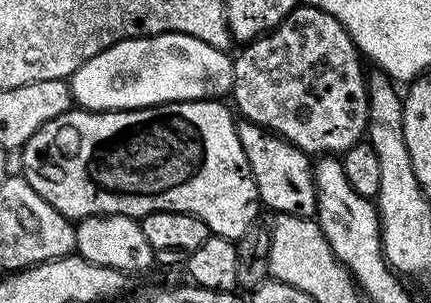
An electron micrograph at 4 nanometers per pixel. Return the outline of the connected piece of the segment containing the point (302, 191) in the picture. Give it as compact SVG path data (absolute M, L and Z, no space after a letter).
M237 122L236 132L246 152L246 161L250 161L250 173L254 173L254 185L260 194L261 204L267 210L269 207L272 213L313 218L318 196L314 163L308 152L298 149L293 143L287 143L267 127L259 127L256 123Z

